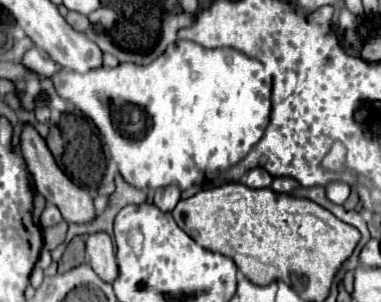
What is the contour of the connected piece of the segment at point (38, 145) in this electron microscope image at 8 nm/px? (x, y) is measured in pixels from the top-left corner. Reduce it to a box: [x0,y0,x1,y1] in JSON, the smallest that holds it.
[21,125,95,223]

